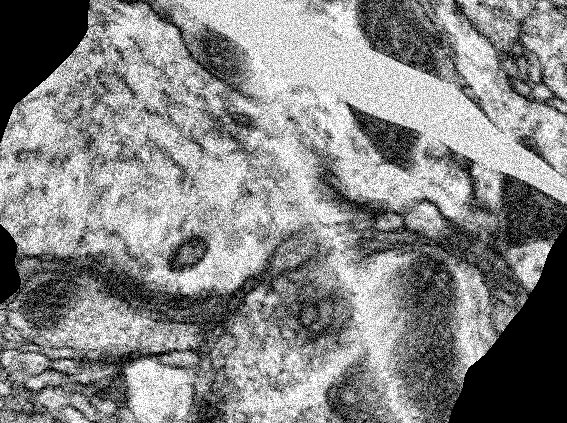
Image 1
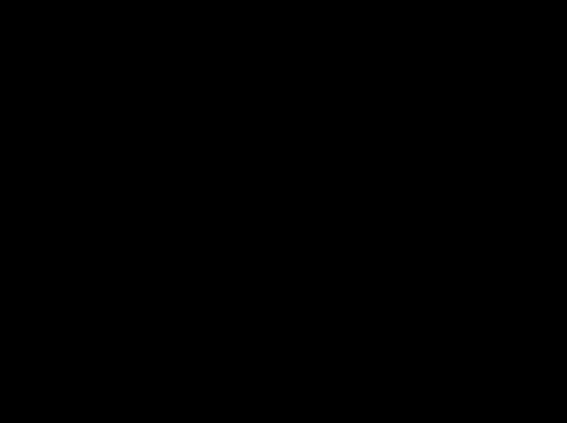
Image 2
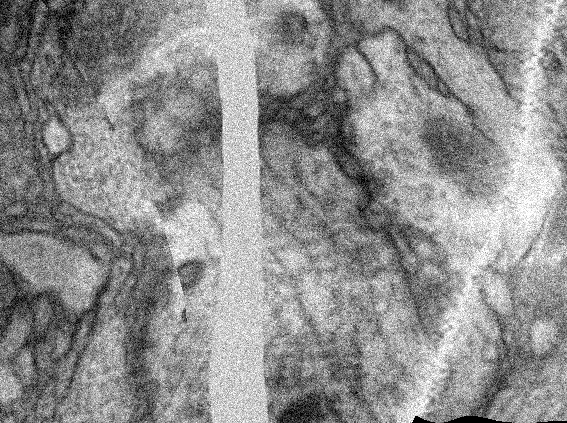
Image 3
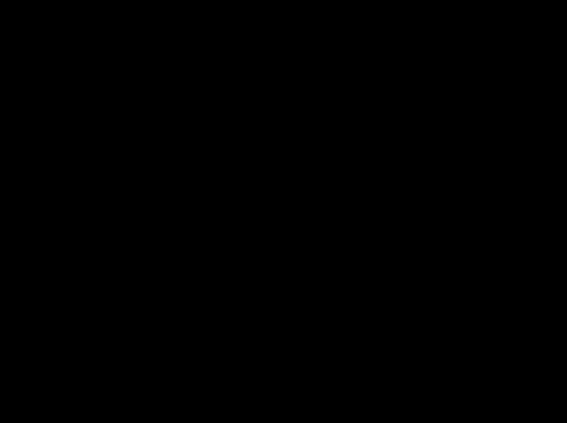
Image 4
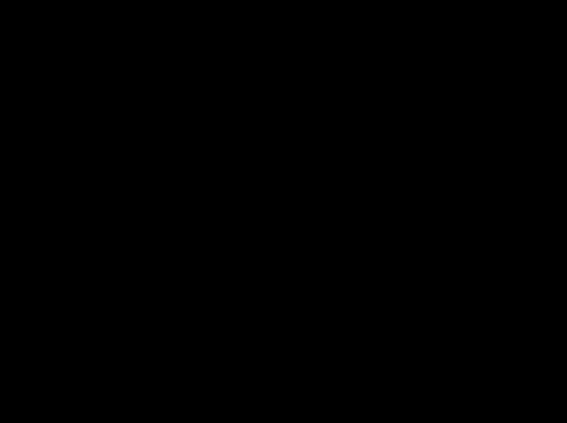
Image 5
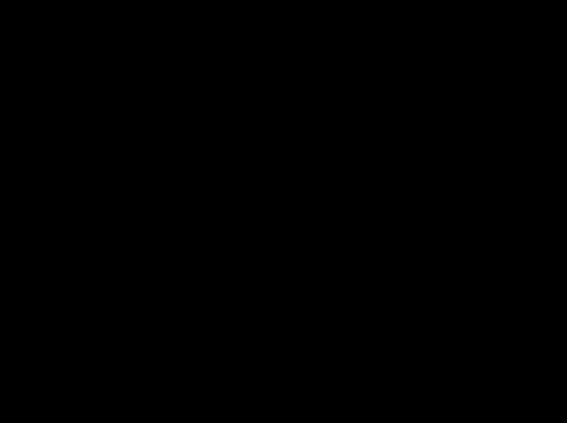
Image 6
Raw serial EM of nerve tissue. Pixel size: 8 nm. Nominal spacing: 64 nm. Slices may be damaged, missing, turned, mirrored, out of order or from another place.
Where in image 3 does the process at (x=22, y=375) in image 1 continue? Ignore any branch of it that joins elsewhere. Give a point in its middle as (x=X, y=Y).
(x=46, y=406)

